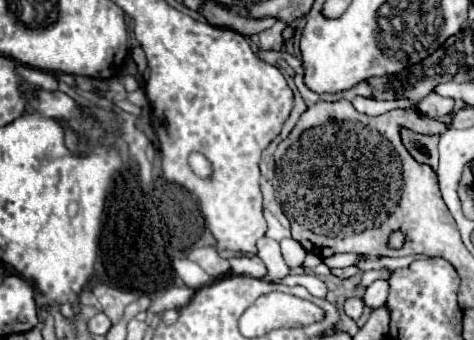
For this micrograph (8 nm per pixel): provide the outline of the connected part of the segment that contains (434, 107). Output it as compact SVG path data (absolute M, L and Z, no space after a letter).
M429 93L425 99L417 103L417 109L421 115L427 115L427 117L443 117L453 111L453 99L441 97L437 93Z

